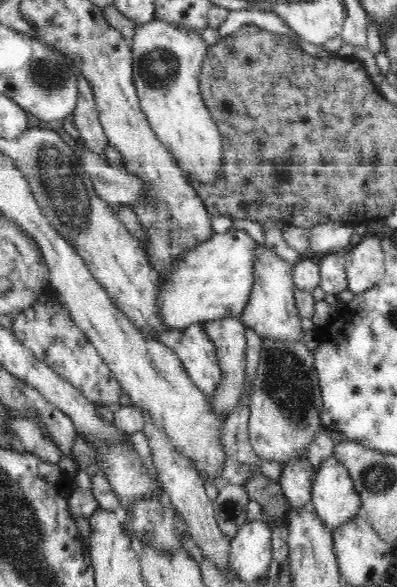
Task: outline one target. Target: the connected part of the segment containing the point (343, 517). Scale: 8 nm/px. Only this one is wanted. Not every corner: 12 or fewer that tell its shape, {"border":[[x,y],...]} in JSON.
{"border":[[339,458],[315,471],[311,502],[331,530],[362,514]]}

